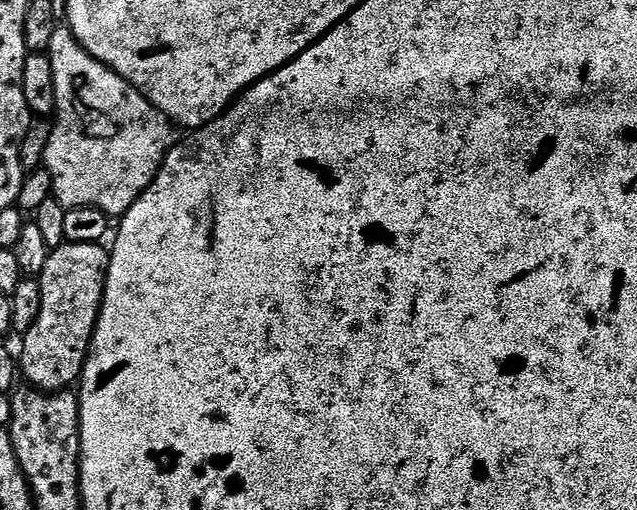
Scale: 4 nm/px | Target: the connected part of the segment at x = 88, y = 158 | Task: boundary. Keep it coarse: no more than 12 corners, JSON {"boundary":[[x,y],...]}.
{"boundary":[[52,34],[44,166],[65,209],[121,218],[148,190],[175,125]]}

